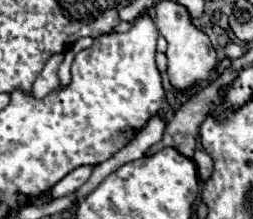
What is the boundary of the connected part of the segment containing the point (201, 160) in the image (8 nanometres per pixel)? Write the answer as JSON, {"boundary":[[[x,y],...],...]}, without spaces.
{"boundary":[[[197,150],[195,156],[193,156],[193,162],[197,164],[197,172],[199,172],[201,182],[209,180],[209,176],[213,174],[213,160],[211,160],[211,156],[205,150]]]}

